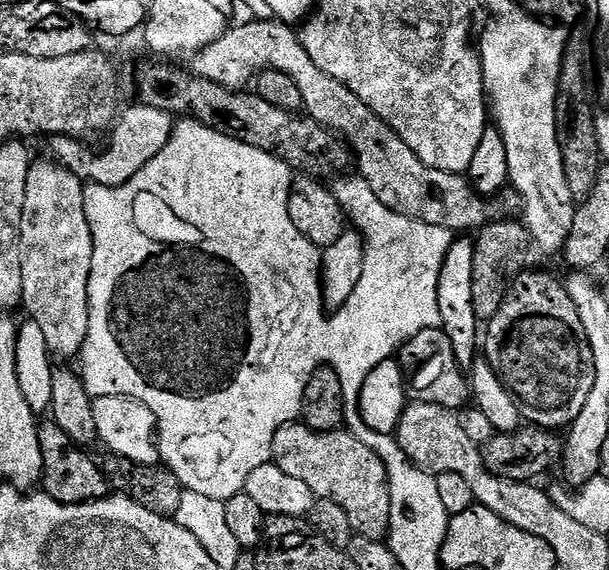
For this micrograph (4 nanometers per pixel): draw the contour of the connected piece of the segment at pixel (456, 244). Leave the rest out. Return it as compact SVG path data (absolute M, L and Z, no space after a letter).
M468 238L453 239L450 250L438 274L438 314L440 327L454 346L456 361L468 370L478 359L478 341L482 336L482 322L474 314L474 250L475 243Z

